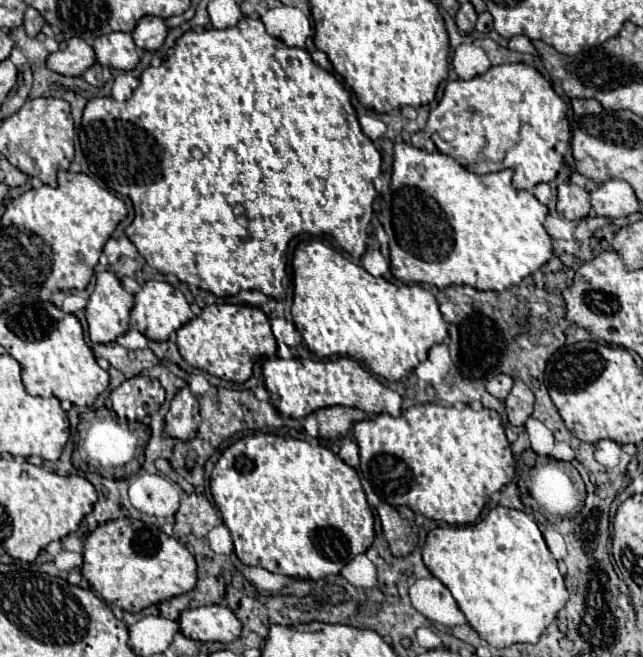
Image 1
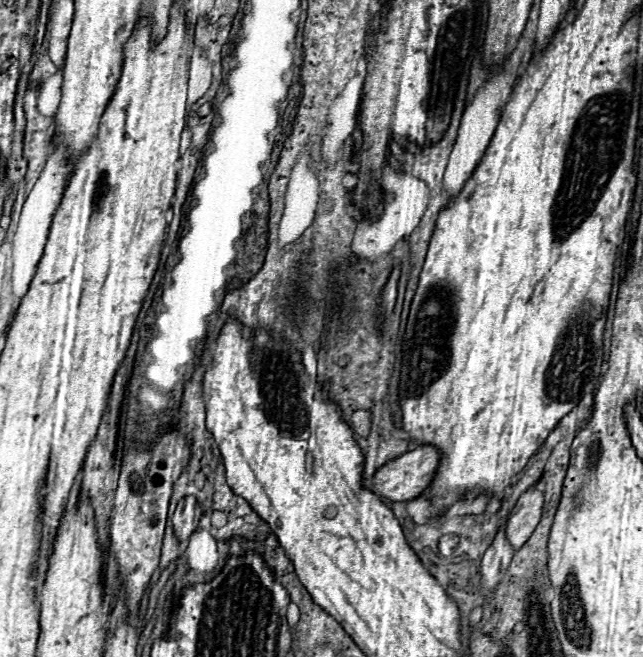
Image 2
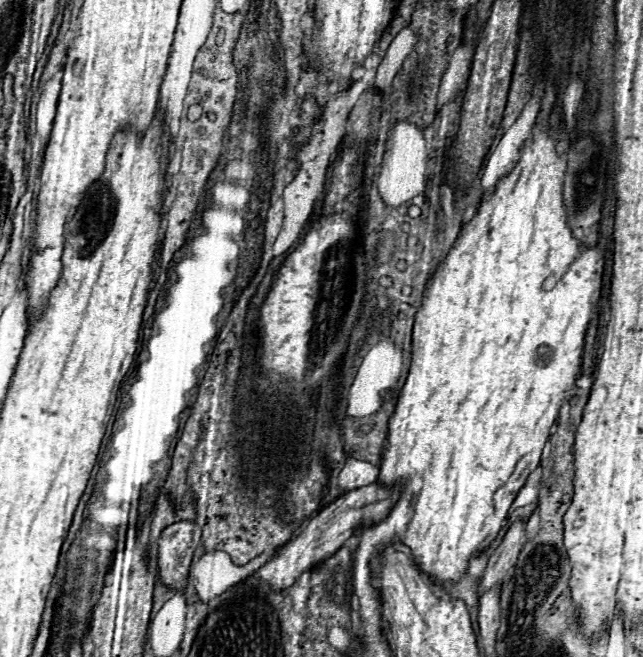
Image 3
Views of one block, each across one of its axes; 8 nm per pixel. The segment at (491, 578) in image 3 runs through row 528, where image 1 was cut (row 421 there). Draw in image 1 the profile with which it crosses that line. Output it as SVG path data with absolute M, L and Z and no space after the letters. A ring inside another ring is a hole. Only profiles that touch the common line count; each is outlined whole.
M516 378L512 390L510 390L508 398L506 398L508 422L512 426L524 426L524 422L528 420L532 410L534 410L534 394L522 380Z

